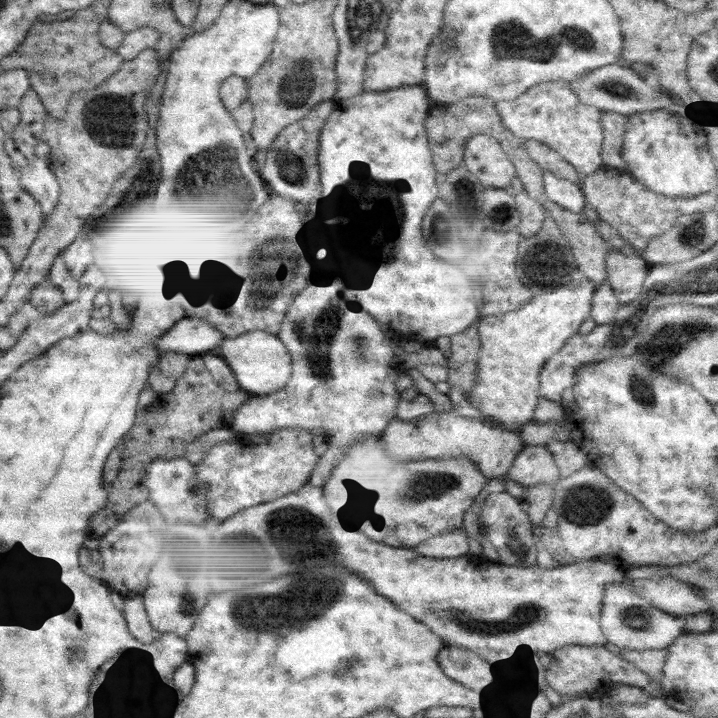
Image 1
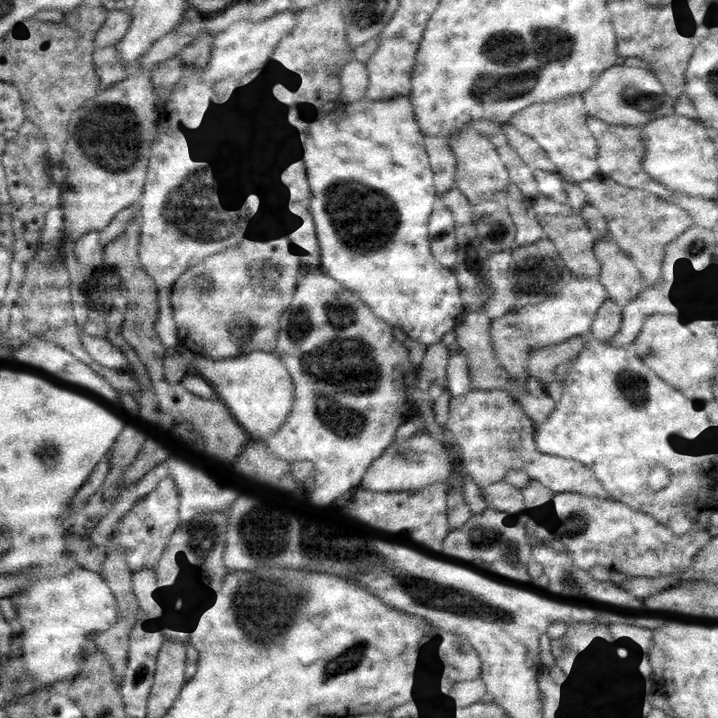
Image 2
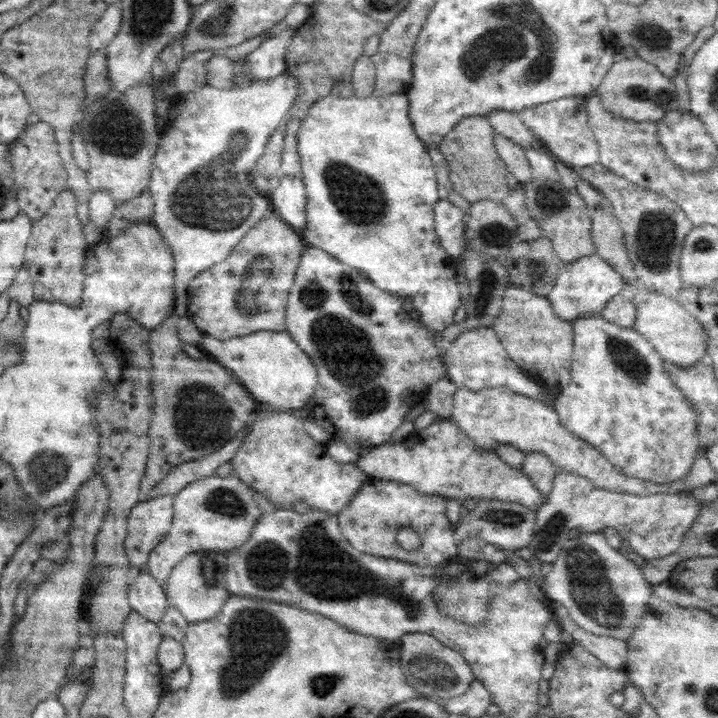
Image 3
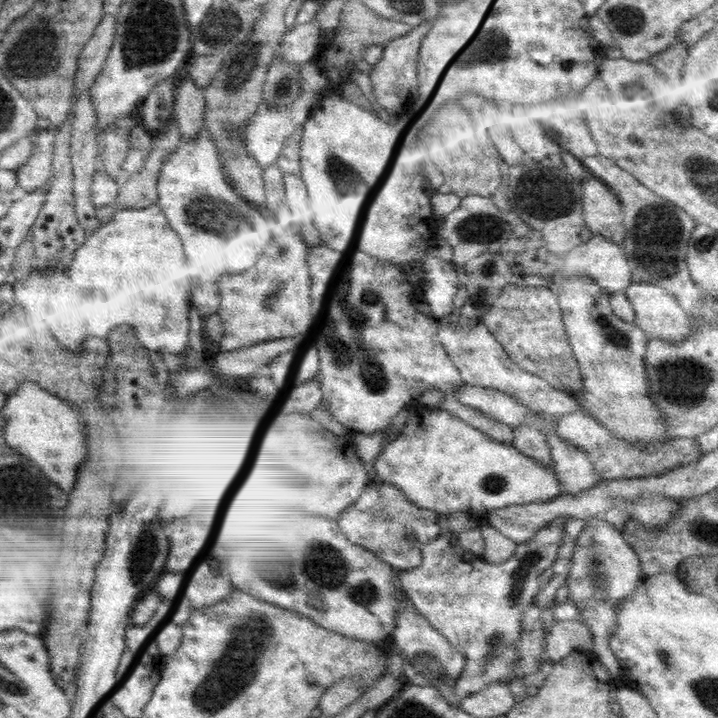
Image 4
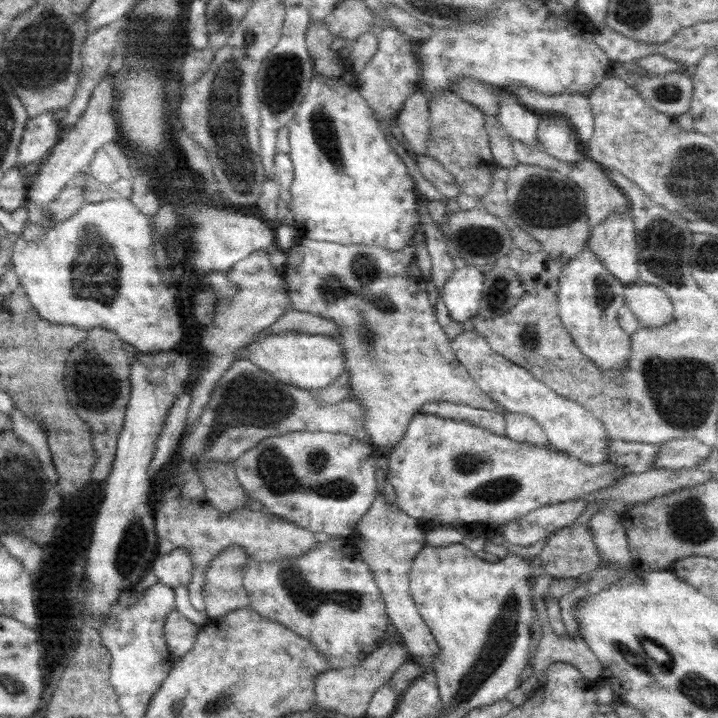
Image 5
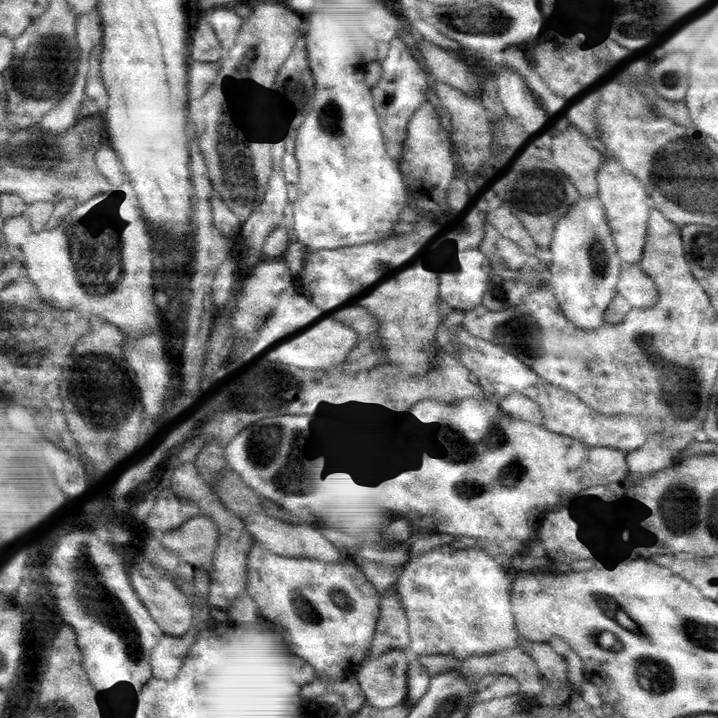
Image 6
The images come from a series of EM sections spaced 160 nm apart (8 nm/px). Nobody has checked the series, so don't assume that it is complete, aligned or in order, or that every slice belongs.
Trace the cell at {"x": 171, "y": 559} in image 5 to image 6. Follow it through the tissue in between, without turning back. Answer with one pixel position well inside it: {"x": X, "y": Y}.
{"x": 193, "y": 543}

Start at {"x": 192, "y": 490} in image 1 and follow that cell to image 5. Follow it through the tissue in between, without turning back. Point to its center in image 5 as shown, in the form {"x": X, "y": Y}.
{"x": 199, "y": 527}

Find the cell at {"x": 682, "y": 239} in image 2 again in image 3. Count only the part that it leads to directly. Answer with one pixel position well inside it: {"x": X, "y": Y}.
{"x": 703, "y": 260}

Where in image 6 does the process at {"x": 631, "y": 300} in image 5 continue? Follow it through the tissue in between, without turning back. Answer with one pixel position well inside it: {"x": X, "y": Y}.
{"x": 639, "y": 291}

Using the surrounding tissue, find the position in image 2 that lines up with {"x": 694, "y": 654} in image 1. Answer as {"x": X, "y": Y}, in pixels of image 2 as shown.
{"x": 700, "y": 637}

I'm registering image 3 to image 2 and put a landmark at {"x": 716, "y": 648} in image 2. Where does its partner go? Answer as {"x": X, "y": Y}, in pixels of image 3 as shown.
{"x": 710, "y": 665}

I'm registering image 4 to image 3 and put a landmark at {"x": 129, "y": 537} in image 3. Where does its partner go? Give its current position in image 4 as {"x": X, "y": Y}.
{"x": 145, "y": 542}

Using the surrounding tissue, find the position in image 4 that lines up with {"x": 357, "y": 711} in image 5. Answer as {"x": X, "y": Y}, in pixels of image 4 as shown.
{"x": 356, "y": 706}

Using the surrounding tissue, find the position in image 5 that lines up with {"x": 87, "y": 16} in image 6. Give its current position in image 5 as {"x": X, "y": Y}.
{"x": 82, "y": 10}

